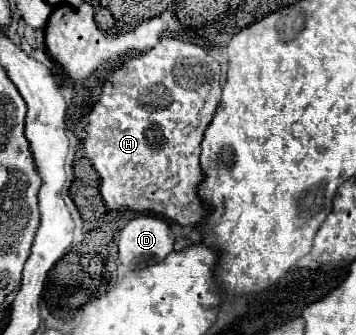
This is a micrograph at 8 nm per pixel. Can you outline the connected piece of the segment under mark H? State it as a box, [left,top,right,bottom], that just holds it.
[66,37,220,225]

